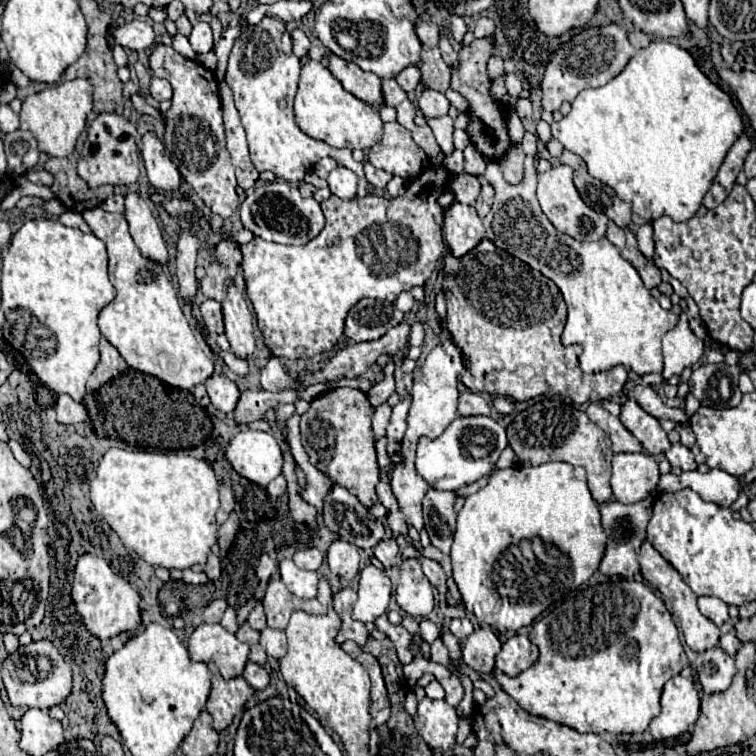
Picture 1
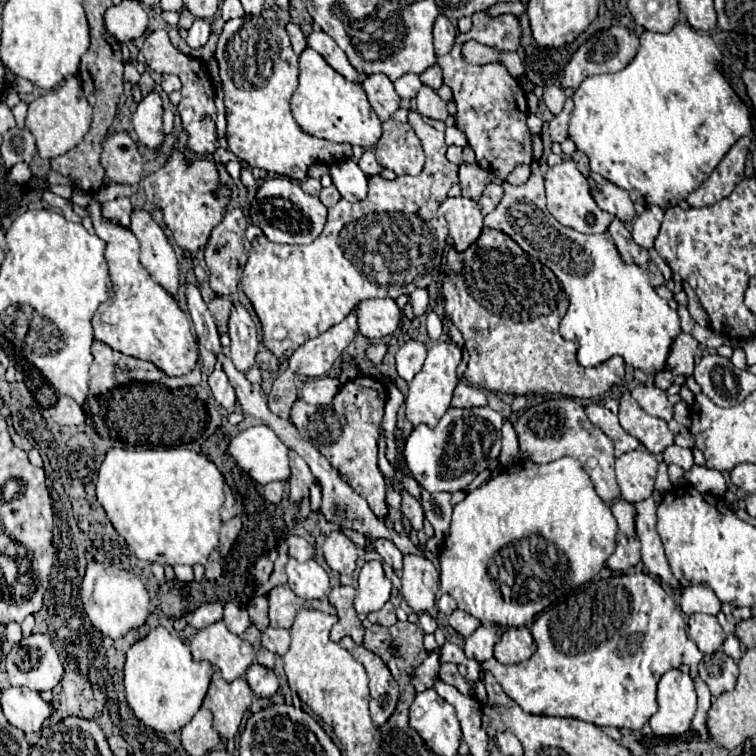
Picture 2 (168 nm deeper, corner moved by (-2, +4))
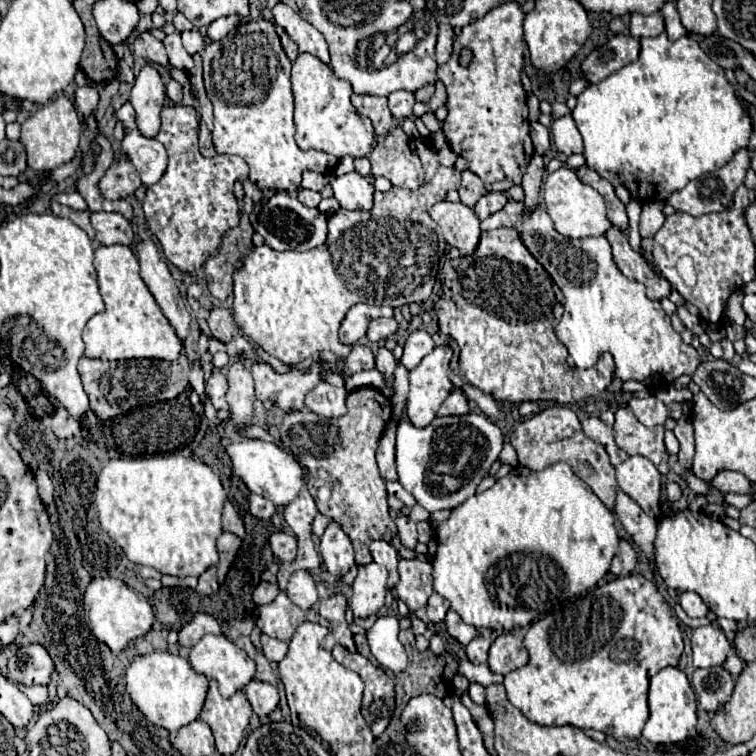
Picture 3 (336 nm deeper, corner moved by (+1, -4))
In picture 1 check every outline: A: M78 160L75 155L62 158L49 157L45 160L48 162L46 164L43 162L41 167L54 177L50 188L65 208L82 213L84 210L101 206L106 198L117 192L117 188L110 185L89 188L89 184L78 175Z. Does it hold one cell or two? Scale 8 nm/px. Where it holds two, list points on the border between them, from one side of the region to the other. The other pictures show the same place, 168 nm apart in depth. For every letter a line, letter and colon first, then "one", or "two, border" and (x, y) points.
A: one

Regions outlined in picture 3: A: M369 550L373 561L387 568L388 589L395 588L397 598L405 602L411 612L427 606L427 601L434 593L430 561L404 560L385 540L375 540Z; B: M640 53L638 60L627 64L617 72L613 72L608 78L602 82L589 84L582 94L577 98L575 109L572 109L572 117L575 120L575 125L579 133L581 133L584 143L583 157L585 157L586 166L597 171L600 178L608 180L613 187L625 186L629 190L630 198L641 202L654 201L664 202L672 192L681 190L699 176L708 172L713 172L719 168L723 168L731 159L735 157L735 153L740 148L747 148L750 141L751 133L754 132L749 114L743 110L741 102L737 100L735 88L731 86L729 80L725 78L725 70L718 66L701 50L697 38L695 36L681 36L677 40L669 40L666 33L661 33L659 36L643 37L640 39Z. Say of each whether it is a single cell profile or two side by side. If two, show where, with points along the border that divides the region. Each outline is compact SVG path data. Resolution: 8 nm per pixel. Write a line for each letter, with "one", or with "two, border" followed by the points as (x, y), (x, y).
A: two, border (400, 558), (397, 563), (398, 580), (394, 587)
B: one

